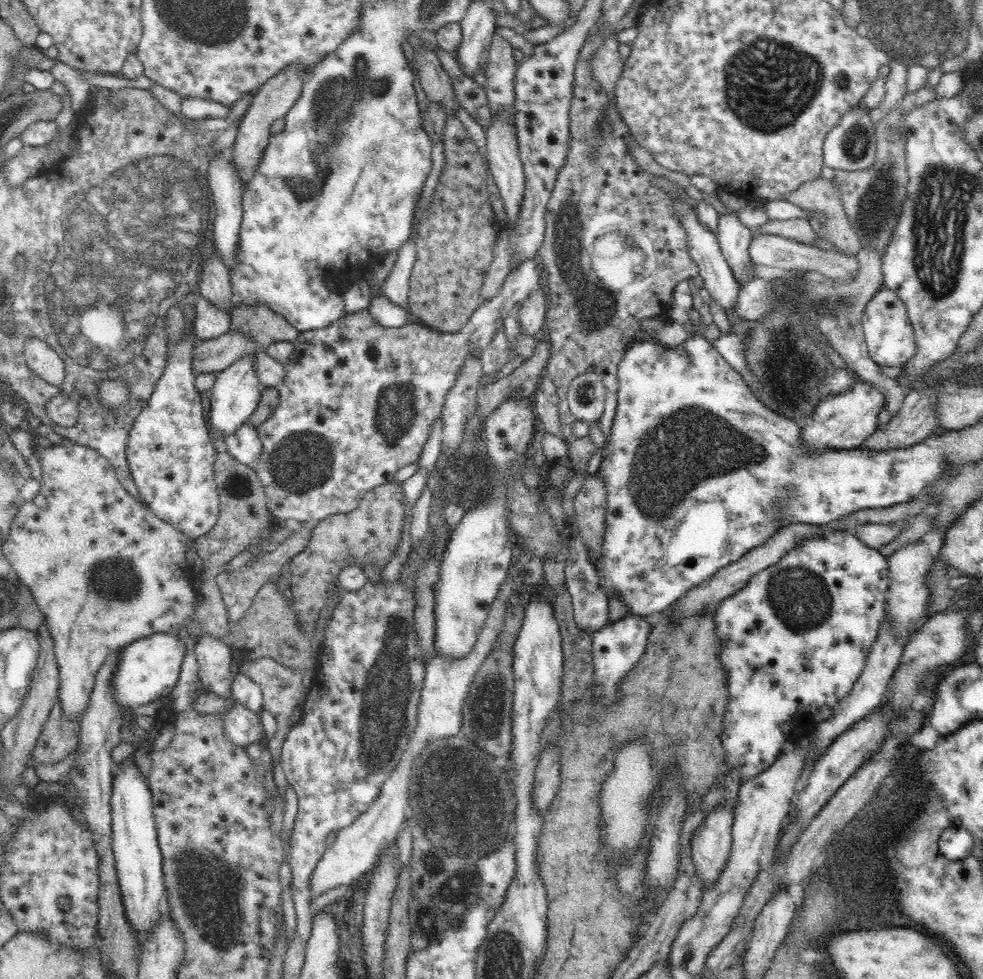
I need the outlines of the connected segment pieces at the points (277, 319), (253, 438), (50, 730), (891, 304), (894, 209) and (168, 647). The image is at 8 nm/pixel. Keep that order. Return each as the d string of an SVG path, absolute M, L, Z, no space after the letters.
M264 303L255 305L240 304L231 309L231 330L240 332L256 341L256 348L267 349L268 346L280 341L295 342L297 334L300 333L294 326L290 325L283 314L272 311Z
M244 423L236 432L223 437L226 451L242 464L254 466L262 454L262 443L256 427Z
M58 696L34 748L34 761L37 764L58 763L76 750L79 742L79 723L64 716Z
M882 287L866 305L862 316L862 328L869 355L879 365L901 366L909 361L917 350L913 327L905 304L892 290Z
M926 83L917 91L906 93L897 109L888 112L877 122L875 126L877 149L871 167L855 171L834 169L831 181L839 186L840 200L843 202L844 212L848 215L851 227L856 231L861 246L875 248L880 257L885 254L886 244L892 238L894 226L900 220L900 212L902 212L902 206L906 200L908 173L906 170L906 145L904 144L904 131L902 131L904 114L916 106L924 106L927 102L934 100L935 96L935 87L932 89Z
M158 632L135 639L123 647L113 680L114 698L121 710L134 712L138 706L150 704L154 700L166 699L180 674L180 665L185 655L185 645L173 632Z

